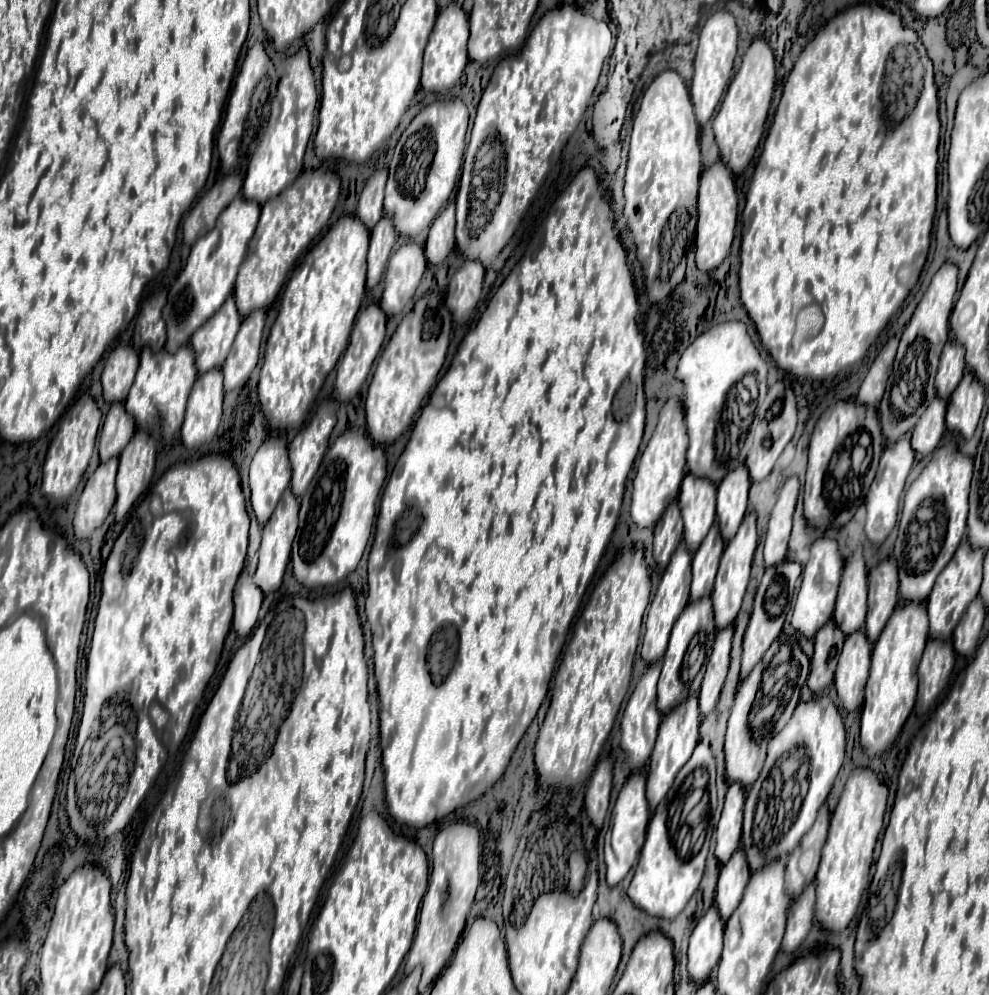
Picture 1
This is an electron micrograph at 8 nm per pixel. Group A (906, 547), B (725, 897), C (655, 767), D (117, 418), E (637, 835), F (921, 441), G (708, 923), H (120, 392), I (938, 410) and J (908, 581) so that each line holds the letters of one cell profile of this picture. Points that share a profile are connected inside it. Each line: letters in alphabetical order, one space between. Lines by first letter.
A J
B
C
D
E
F I
G
H

